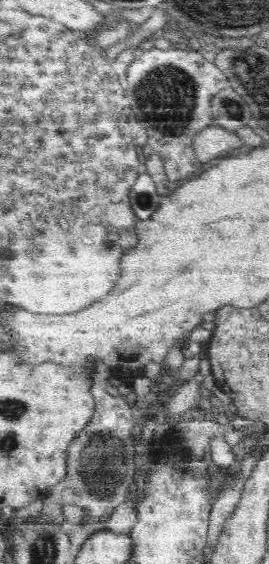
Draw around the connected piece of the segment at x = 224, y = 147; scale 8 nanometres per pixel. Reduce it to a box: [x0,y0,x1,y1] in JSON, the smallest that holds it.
[192,125,244,163]

